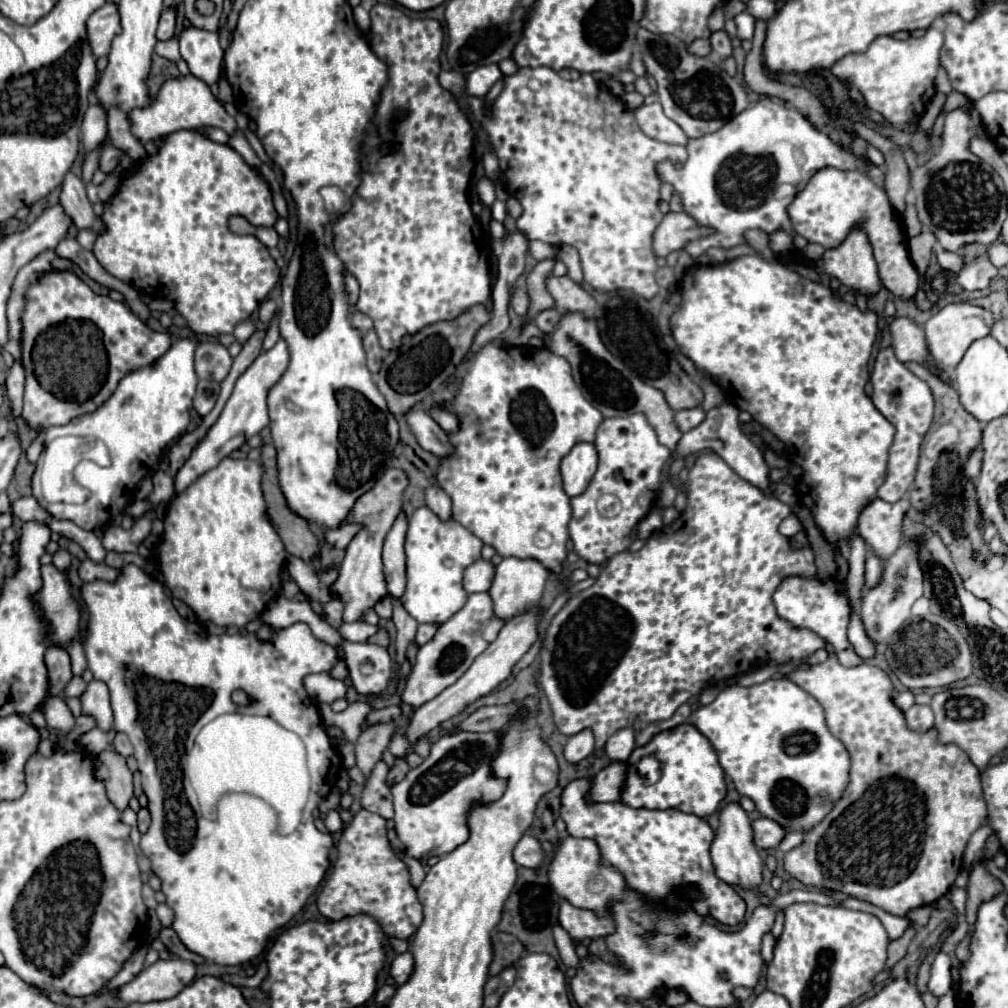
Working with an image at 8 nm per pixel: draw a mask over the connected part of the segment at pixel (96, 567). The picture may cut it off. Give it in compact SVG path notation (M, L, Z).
M83 559L79 565L79 577L81 581L95 581L95 579L105 579L105 581L115 581L119 571L105 563L93 563L91 559Z

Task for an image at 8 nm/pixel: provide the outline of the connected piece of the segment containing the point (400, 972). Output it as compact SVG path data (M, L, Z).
M409 951L397 955L393 961L391 961L391 967L389 967L389 975L395 979L397 985L403 985L413 973L413 955Z

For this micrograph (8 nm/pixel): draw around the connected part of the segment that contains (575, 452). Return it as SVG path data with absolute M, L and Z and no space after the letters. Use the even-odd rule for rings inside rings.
M577 443L561 461L563 487L569 497L583 493L597 469L595 443Z

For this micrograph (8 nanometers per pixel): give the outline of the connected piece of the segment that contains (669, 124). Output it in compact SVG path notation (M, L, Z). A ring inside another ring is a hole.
M659 101L655 103L643 103L635 109L635 119L641 127L641 131L661 143L673 143L673 145L687 145L689 137L683 133L683 129L671 121L665 113Z

